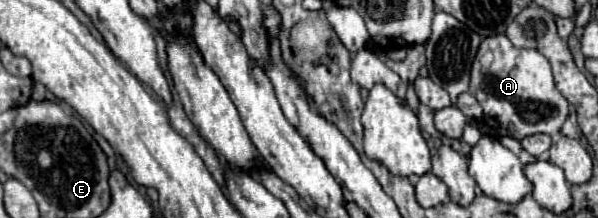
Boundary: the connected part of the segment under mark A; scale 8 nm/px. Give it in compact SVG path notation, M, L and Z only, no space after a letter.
M489 36L481 42L477 58L471 68L469 94L473 94L483 108L481 124L493 128L497 132L497 136L511 136L515 140L523 140L525 136L531 136L531 134L557 136L563 122L569 116L569 102L557 90L557 86L553 82L553 74L549 70L549 62L545 62L545 56L539 54L537 50L515 48L507 36Z

